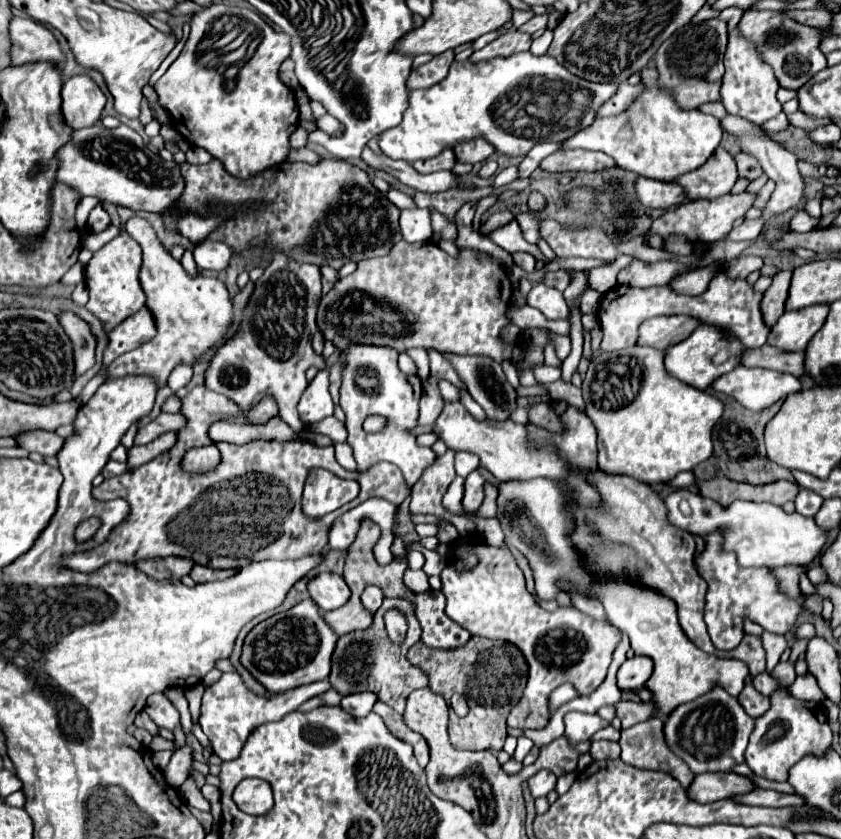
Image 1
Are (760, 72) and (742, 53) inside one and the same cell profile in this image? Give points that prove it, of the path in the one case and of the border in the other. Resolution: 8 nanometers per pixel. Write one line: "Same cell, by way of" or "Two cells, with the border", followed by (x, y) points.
Same cell, by way of (752, 60)

